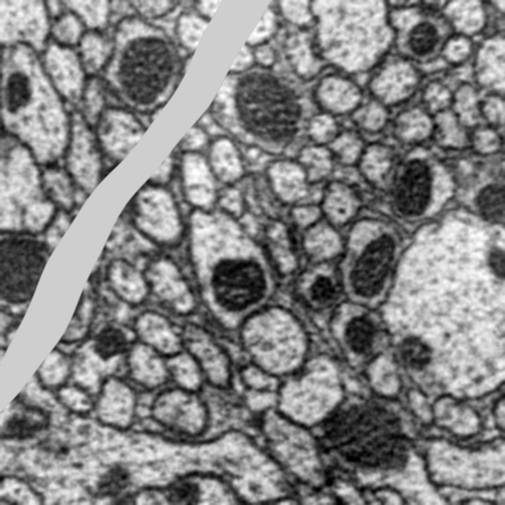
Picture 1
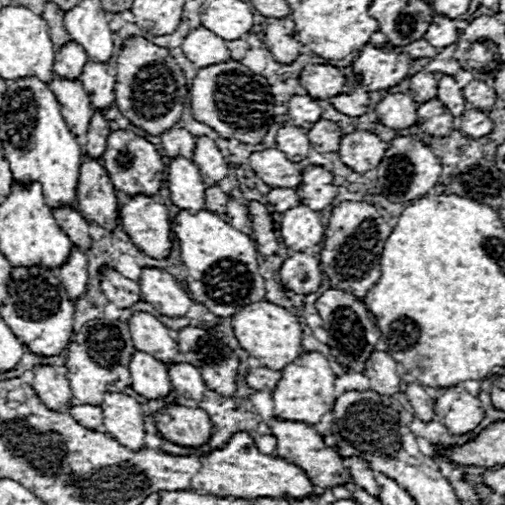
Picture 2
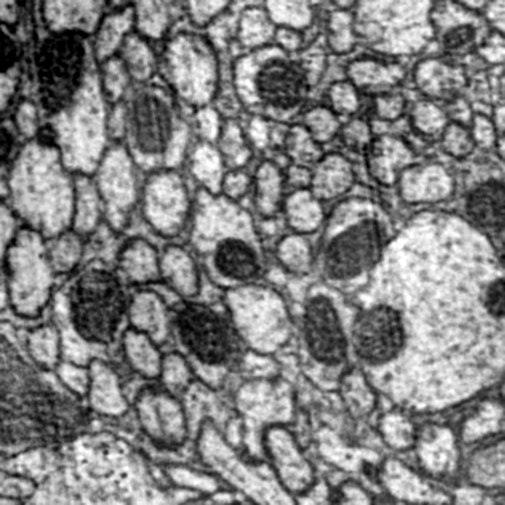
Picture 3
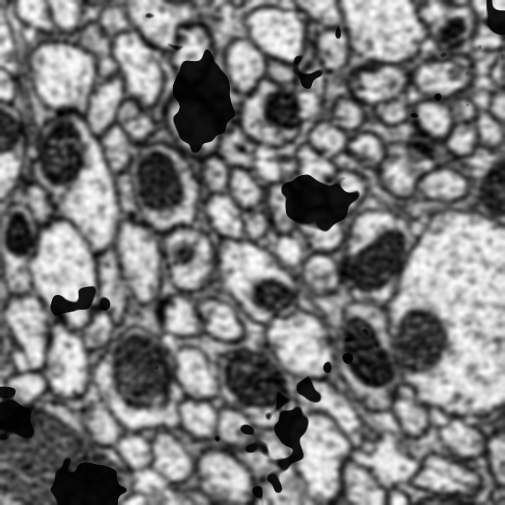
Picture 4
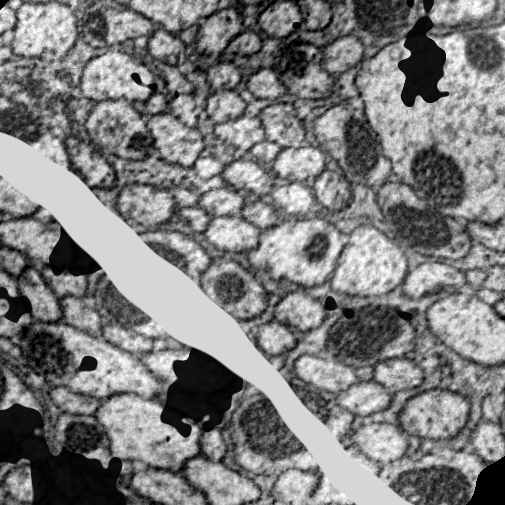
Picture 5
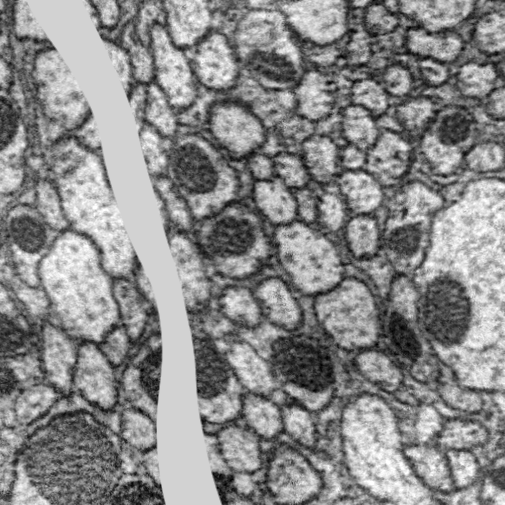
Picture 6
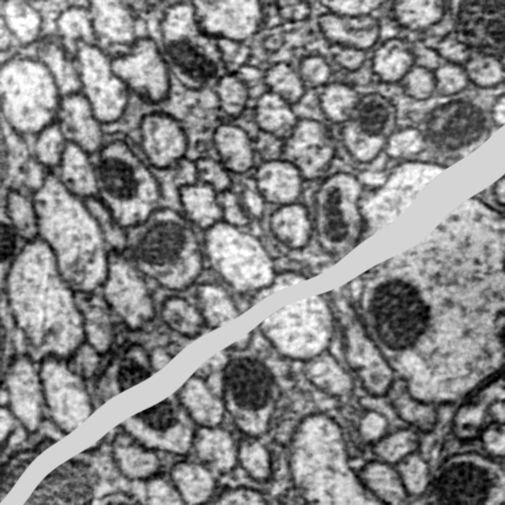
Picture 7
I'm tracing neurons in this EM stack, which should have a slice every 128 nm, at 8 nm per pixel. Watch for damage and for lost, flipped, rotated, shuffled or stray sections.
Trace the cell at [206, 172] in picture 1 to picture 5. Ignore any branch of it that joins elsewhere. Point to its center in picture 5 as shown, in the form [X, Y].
[230, 233]

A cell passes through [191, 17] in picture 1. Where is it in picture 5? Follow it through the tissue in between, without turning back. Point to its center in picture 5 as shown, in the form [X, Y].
[119, 127]

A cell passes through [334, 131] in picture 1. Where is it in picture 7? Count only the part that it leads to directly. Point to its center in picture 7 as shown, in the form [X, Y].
[314, 71]

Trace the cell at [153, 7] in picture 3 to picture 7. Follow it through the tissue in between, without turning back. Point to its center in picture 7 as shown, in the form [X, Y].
[107, 94]

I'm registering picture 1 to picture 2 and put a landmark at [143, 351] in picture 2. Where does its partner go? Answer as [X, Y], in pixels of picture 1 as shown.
[156, 356]

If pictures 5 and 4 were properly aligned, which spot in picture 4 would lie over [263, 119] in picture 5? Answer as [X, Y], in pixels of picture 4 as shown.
[340, 173]

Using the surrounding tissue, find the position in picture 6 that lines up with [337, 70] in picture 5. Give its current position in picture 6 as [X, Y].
[467, 159]

